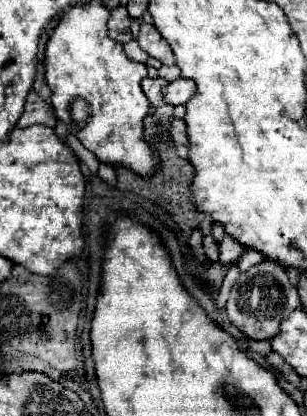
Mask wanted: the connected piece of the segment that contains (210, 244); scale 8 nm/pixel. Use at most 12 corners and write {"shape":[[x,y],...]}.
{"shape":[[211,235],[203,239],[207,259],[219,259],[219,243]]}

